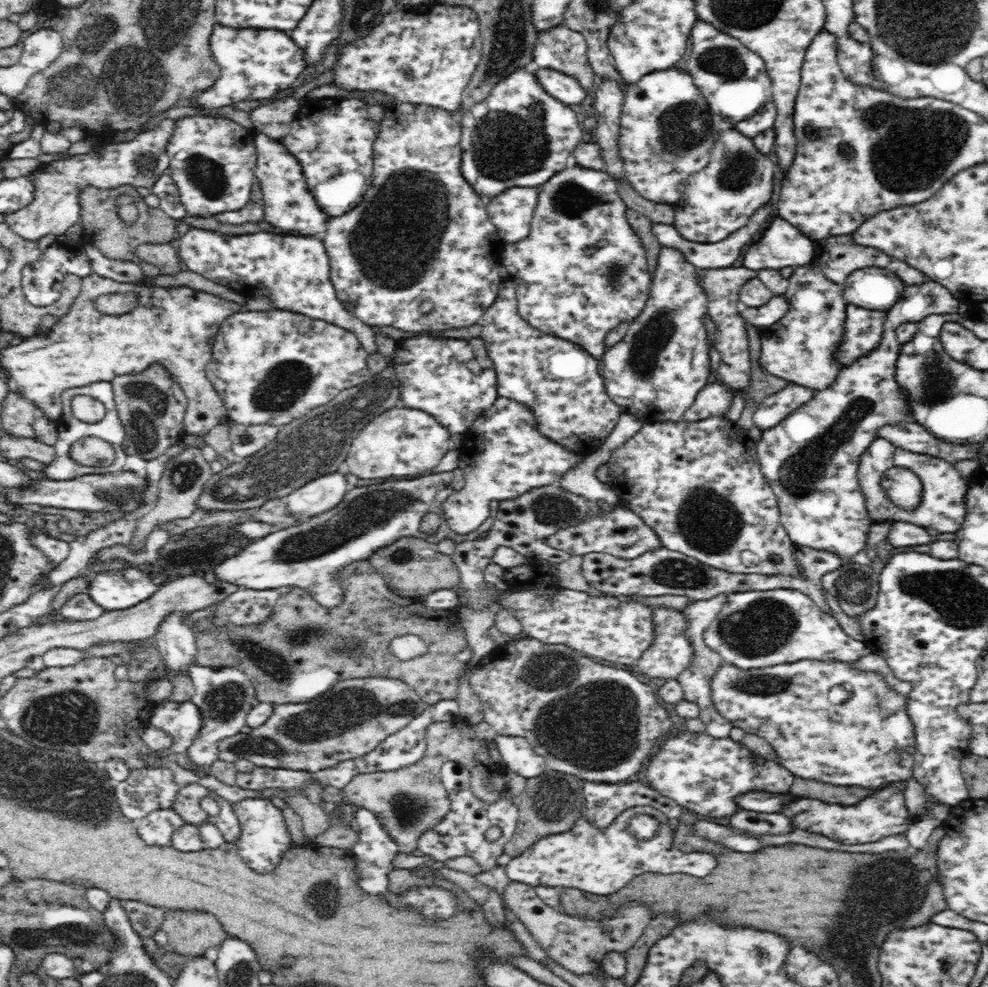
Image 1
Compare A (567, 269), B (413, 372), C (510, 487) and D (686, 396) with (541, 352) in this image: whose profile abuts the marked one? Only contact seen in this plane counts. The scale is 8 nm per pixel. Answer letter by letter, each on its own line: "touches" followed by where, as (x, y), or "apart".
A: touches (551, 334)
B: touches (492, 362)
C: touches (537, 426)
D: touches (606, 389)

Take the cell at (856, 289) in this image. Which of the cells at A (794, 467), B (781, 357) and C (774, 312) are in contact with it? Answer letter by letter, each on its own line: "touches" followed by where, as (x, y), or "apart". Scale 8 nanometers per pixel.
A: touches (897, 300)
B: touches (842, 295)
C: apart

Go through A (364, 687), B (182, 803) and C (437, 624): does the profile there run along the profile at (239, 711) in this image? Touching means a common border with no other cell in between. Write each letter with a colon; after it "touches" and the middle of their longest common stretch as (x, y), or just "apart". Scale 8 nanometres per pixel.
A: touches (223, 739)
B: apart
C: touches (237, 669)

